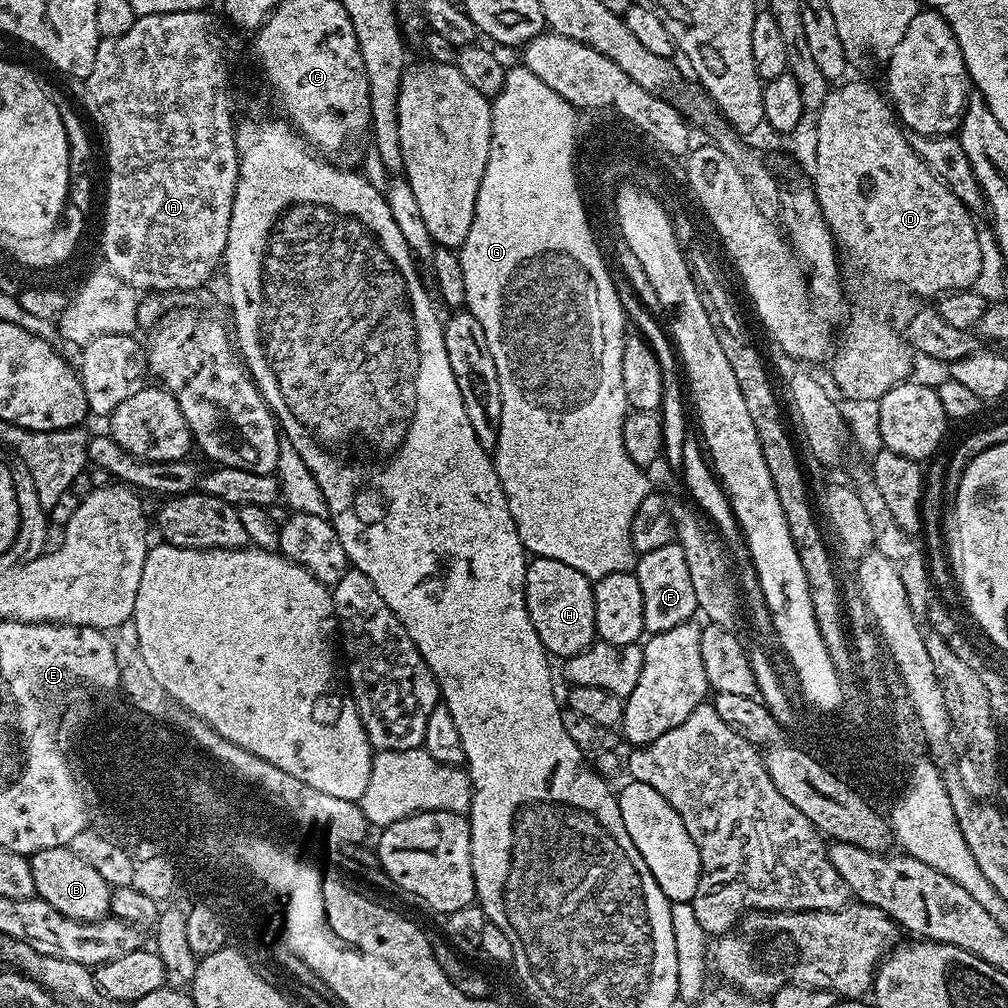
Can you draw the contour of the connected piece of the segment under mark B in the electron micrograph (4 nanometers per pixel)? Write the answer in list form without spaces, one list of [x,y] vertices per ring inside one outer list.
[[[71,847],[38,850],[30,859],[36,896],[46,901],[54,910],[75,920],[103,920],[109,915],[112,888],[102,878],[102,874],[98,874],[98,870],[90,866],[90,862],[78,858]]]

